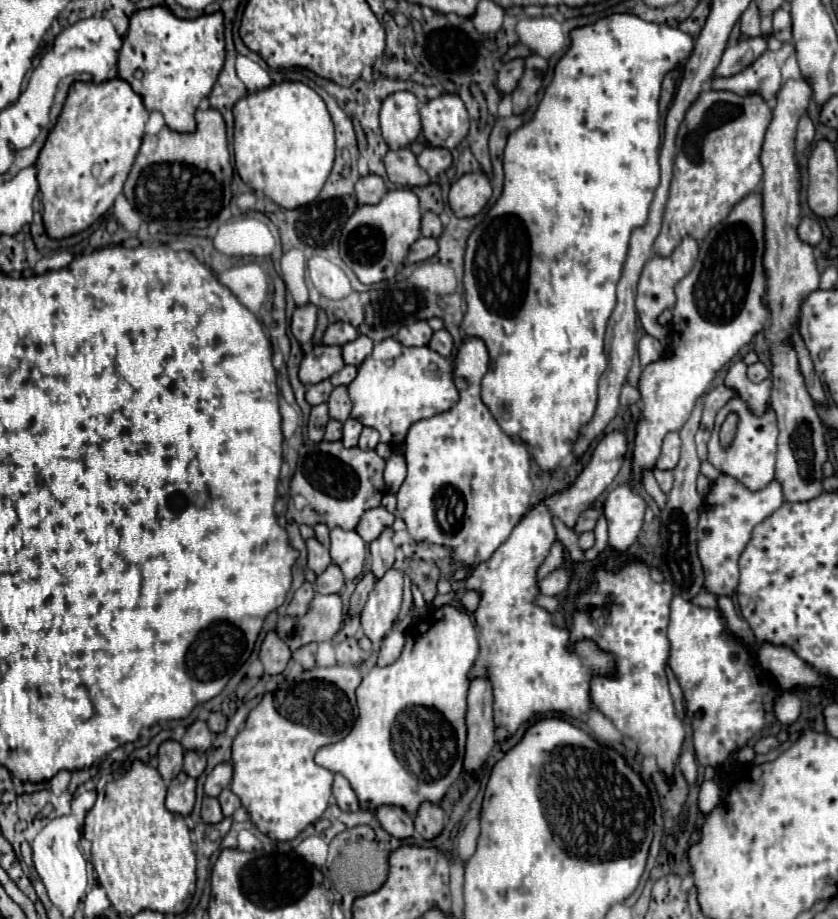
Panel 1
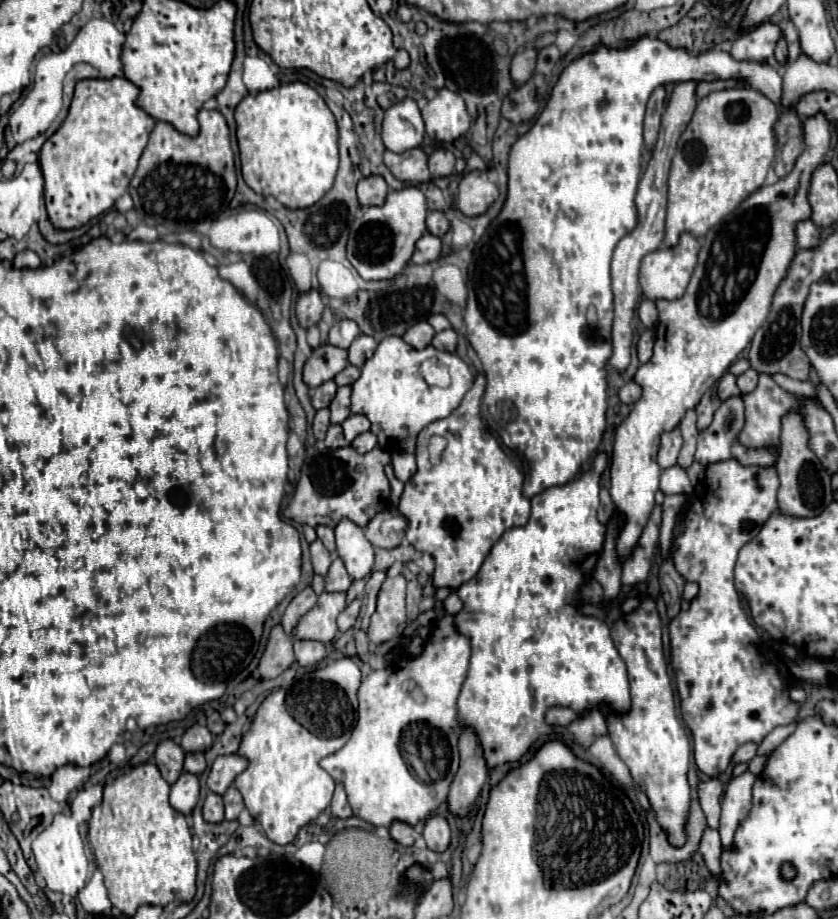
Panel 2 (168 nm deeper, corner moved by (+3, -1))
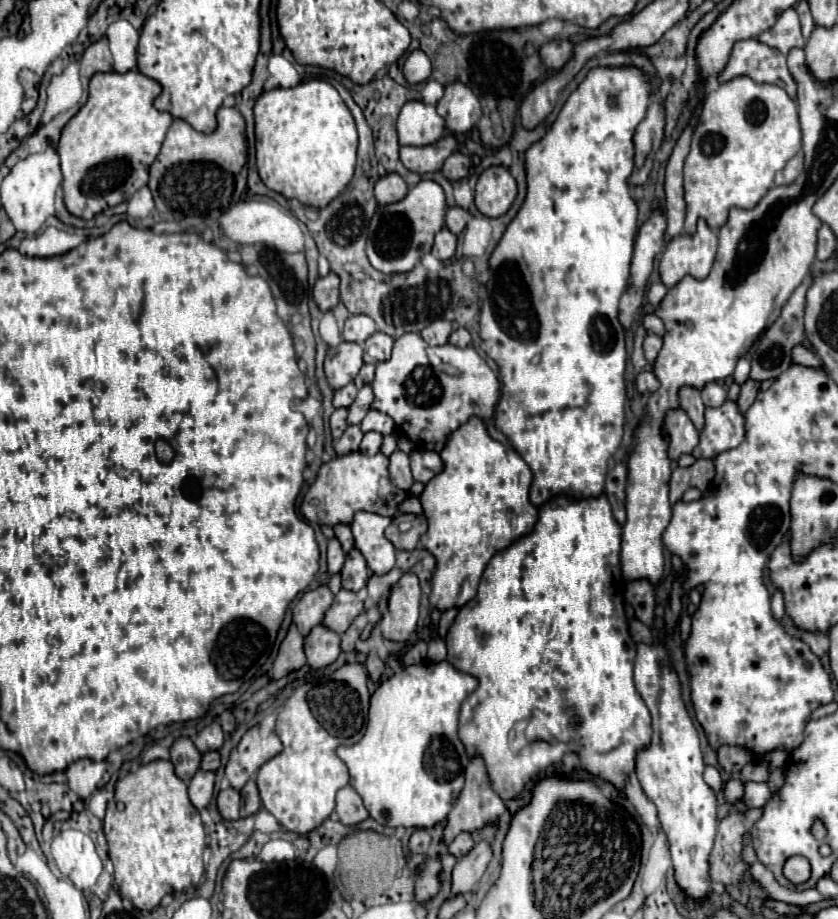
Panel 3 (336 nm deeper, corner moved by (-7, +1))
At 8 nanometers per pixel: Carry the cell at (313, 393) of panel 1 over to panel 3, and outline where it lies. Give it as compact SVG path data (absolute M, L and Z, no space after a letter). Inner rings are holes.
M351 382L351 384L347 384L347 386L339 388L339 390L335 390L333 404L335 404L335 408L341 408L341 406L345 406L345 408L347 408L347 406L351 406L351 404L353 404L355 396L357 396L357 388L355 388L355 384Z

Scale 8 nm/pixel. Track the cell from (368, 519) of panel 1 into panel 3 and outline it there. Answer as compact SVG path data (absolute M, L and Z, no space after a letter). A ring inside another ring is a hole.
M417 516L417 520L413 520L415 524L413 524L413 528L409 532L401 532L399 522L401 522L401 518L395 518L391 522L391 526L387 528L385 536L395 544L397 550L415 550L415 546L419 544L419 538L427 532L427 518Z

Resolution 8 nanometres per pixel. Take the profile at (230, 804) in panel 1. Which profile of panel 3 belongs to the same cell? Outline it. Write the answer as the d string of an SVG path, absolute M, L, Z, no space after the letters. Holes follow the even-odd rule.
M251 778L243 788L241 788L241 816L251 816L261 808L261 798L255 780Z

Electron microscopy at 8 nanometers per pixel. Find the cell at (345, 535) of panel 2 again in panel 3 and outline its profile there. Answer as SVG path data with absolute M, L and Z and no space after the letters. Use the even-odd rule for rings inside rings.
M359 510L351 524L355 548L365 556L373 574L385 574L395 566L395 546L385 538L385 528L393 518Z

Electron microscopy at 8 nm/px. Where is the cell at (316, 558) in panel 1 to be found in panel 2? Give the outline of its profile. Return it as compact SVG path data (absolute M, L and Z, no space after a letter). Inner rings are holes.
M315 540L315 542L311 544L311 562L313 562L315 574L321 574L321 576L327 574L329 566L331 566L331 562L333 562L331 552L329 552L319 540Z

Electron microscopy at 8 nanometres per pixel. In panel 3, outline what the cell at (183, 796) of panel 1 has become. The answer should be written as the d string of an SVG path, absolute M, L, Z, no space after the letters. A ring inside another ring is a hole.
M199 770L189 780L189 800L191 800L191 804L197 810L203 810L211 802L213 790L215 790L215 774L213 772Z

